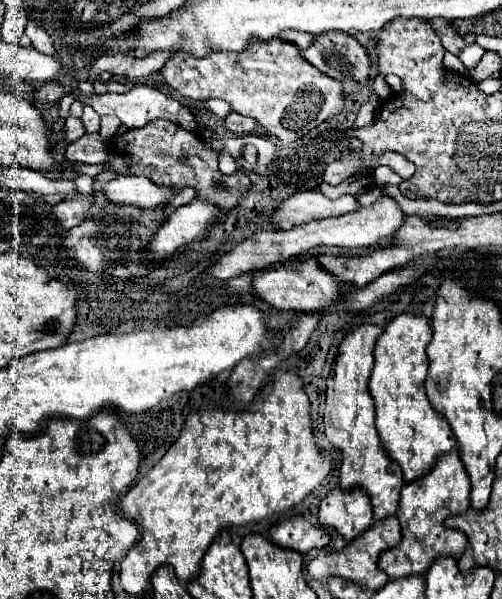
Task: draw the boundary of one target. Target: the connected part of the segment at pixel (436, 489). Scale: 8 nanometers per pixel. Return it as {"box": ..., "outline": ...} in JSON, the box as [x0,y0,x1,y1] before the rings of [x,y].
{"box":[380,448,470,578],"outline":[[[458,448],[436,458],[432,470],[418,480],[412,480],[402,486],[398,520],[402,526],[402,540],[398,546],[388,548],[380,554],[380,570],[384,570],[390,578],[402,578],[410,574],[422,574],[430,568],[436,556],[452,554],[458,556],[466,546],[466,534],[462,530],[446,528],[444,518],[450,514],[462,514],[470,506],[470,478],[460,460]]]}

